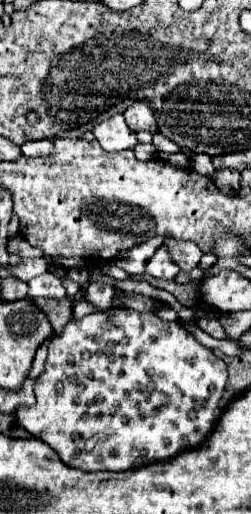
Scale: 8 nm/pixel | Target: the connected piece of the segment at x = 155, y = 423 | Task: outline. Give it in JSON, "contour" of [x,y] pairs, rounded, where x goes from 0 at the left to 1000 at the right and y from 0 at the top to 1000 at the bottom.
{"contour":[[[430,601],[430,605],[359,609],[311,625],[287,621],[239,652],[215,652],[207,667],[191,671],[183,718],[143,737],[143,749],[135,749],[143,784],[127,792],[72,792],[64,815],[127,850],[151,850],[175,862],[191,862],[271,909],[327,912],[327,916],[510,916],[510,912],[534,912],[550,905],[669,897],[669,893],[685,893],[685,889],[701,889],[749,874],[781,874],[789,866],[805,866],[829,854],[829,846],[845,842],[869,811],[884,807],[884,800],[869,796],[869,784],[884,776],[900,745],[908,745],[900,706],[884,698],[869,698],[837,679],[805,675],[709,628],[653,628],[622,617],[622,609],[550,609],[534,601]]]}

